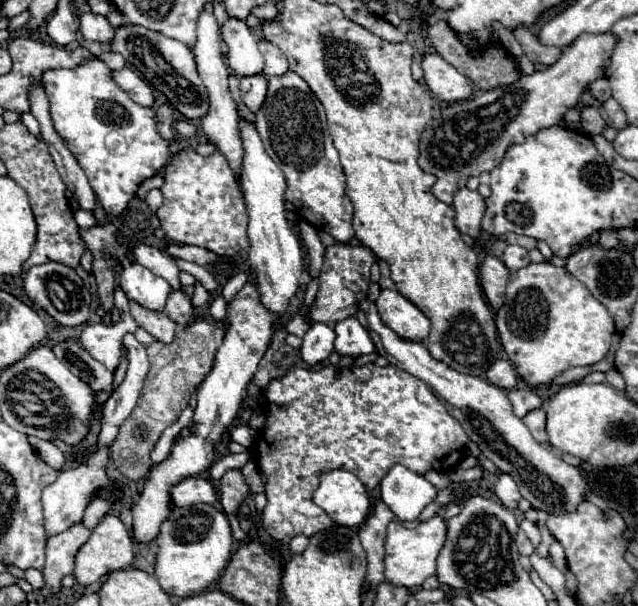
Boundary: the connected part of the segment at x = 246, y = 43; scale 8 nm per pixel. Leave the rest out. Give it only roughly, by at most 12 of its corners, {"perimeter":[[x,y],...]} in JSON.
{"perimeter":[[245,21],[221,27],[227,63],[239,77],[265,67],[257,37]]}

